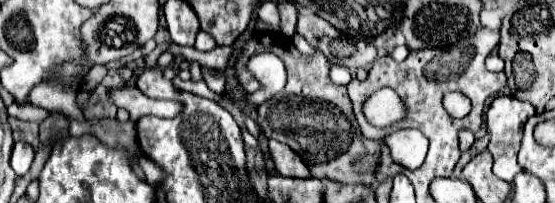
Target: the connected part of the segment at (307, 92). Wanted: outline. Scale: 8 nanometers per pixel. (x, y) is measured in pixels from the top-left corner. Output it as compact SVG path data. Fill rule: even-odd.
M277 32L253 34L253 38L245 46L245 52L237 60L237 82L247 92L255 92L261 88L255 76L247 70L247 62L251 56L263 54L263 52L271 52L283 60L285 70L287 70L287 84L267 104L263 104L263 108L259 108L257 124L261 126L261 132L267 138L285 142L291 150L295 150L303 158L307 168L311 170L313 178L335 180L339 184L373 186L375 184L373 174L359 176L353 172L351 154L369 152L375 160L379 160L383 142L369 140L357 130L357 120L351 110L347 88L337 86L329 80L329 60L321 52L317 52L315 56L303 56L295 48L295 44L287 40L287 36L283 34L277 34ZM333 146L347 146L347 148L343 148L341 152L335 152L335 158L333 158Z

